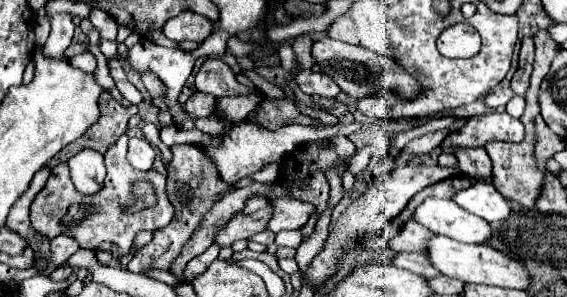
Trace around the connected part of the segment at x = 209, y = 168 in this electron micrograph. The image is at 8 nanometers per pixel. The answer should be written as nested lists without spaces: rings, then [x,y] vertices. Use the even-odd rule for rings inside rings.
[[[173,146],[171,152],[173,160],[167,168],[167,196],[175,206],[175,218],[169,226],[161,228],[159,232],[153,232],[153,240],[135,252],[135,256],[127,264],[127,268],[133,272],[143,274],[149,268],[167,270],[169,260],[177,256],[181,244],[185,244],[185,240],[189,240],[189,234],[193,234],[193,228],[197,228],[197,220],[201,220],[201,216],[205,216],[205,212],[209,212],[209,208],[217,202],[217,194],[231,190],[229,184],[221,184],[221,180],[217,180],[217,168],[213,168],[211,160],[199,150],[199,146]]]

